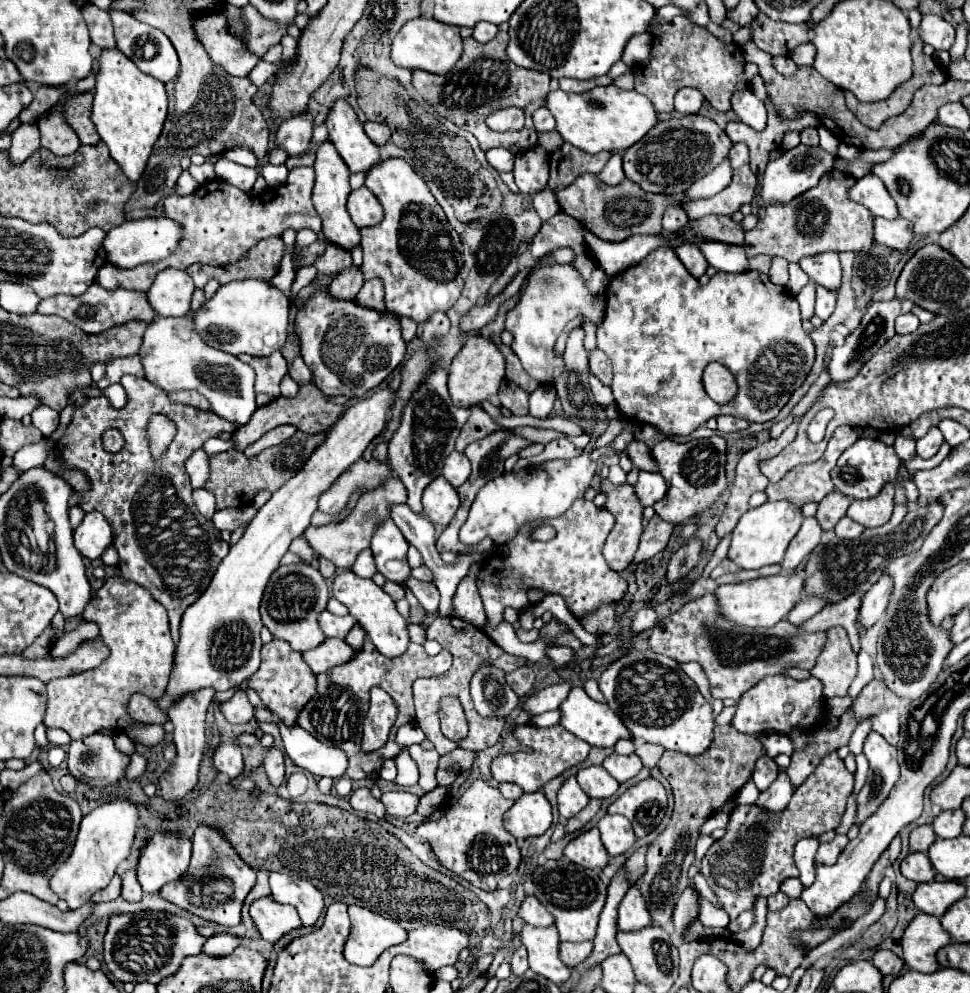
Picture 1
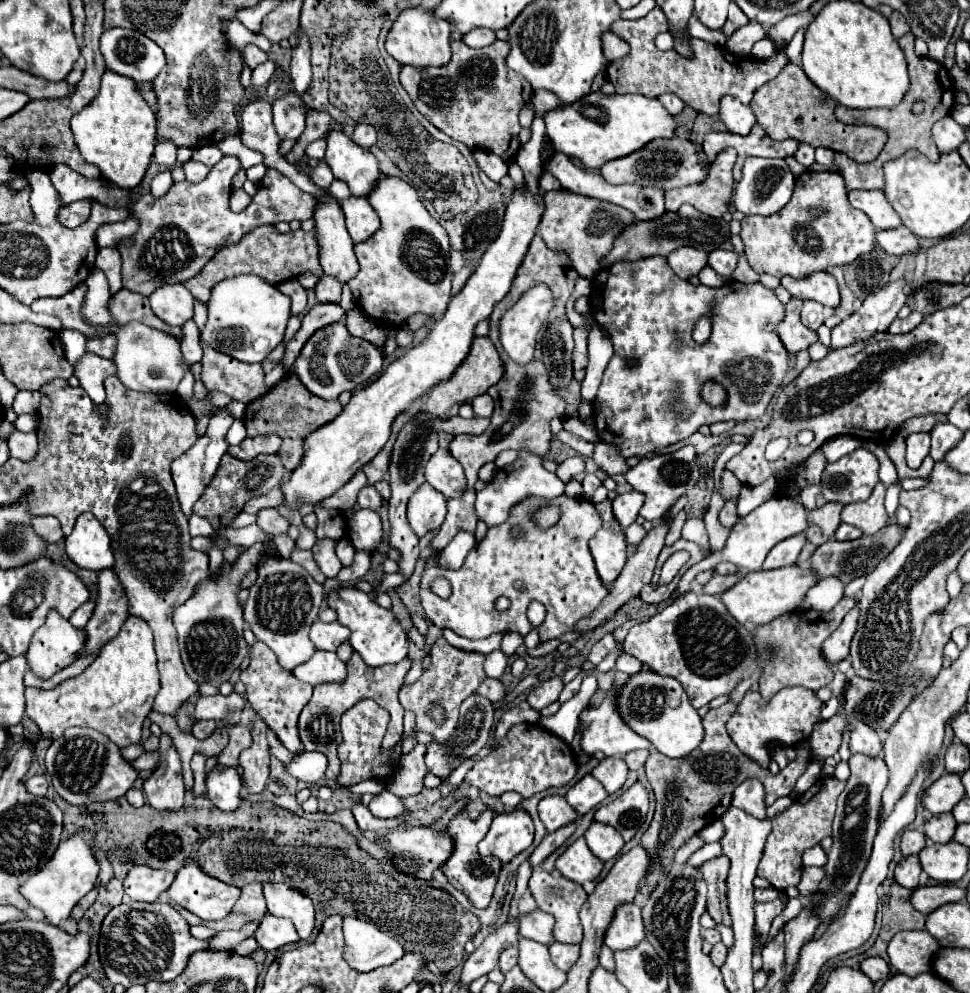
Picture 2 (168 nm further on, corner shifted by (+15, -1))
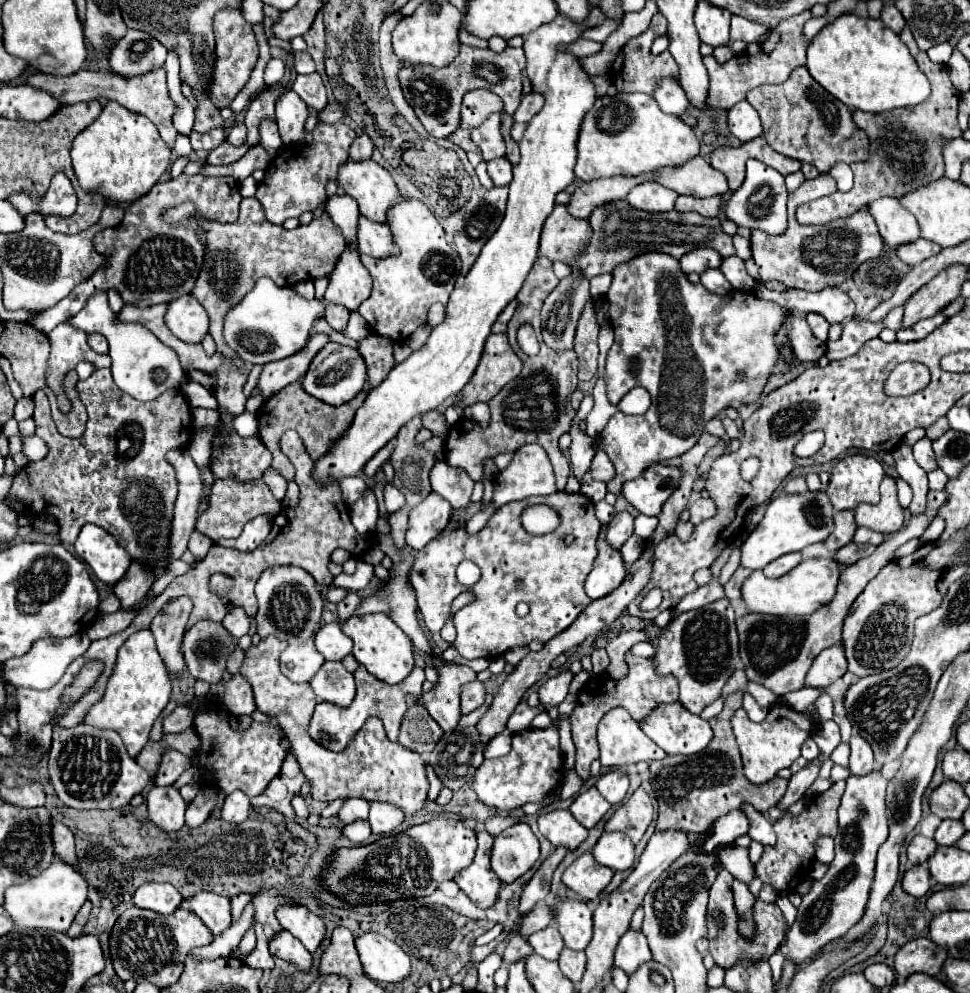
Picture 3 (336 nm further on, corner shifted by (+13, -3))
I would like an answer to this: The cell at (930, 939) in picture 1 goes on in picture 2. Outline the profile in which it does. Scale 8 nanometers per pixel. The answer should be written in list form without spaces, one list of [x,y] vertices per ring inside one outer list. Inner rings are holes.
[[[900,931],[888,943],[888,957],[898,973],[916,977],[932,971],[932,961],[938,949],[938,941],[928,931]]]

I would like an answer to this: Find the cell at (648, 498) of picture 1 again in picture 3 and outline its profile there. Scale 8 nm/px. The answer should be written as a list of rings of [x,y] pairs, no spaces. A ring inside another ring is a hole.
[[[622,511],[610,521],[606,531],[606,543],[614,549],[620,549],[632,533],[634,533],[634,517],[628,511]]]

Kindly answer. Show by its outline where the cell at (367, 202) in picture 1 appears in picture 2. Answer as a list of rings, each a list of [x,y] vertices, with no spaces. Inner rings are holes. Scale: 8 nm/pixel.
[[[348,197],[340,207],[346,215],[346,229],[354,241],[368,239],[380,227],[380,219],[366,197]]]

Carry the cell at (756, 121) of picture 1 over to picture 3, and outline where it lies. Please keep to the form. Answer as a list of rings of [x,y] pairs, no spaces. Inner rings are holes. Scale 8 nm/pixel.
[[[740,101],[728,111],[728,127],[730,133],[740,139],[740,143],[748,143],[762,135],[760,115],[748,101]]]

